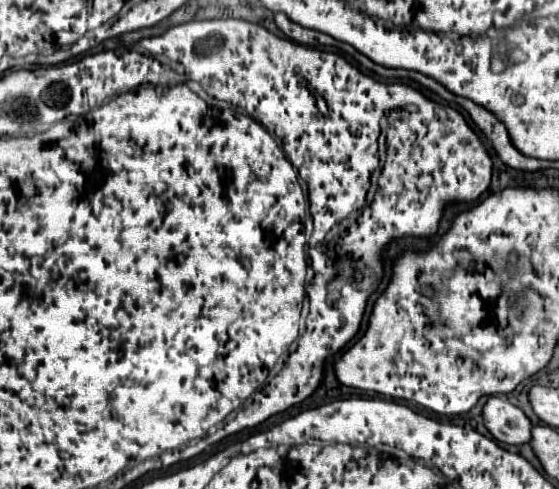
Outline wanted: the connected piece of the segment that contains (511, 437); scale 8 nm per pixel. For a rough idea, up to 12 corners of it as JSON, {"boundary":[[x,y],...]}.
{"boundary":[[490,397],[482,421],[500,443],[530,441],[530,419],[508,399]]}

